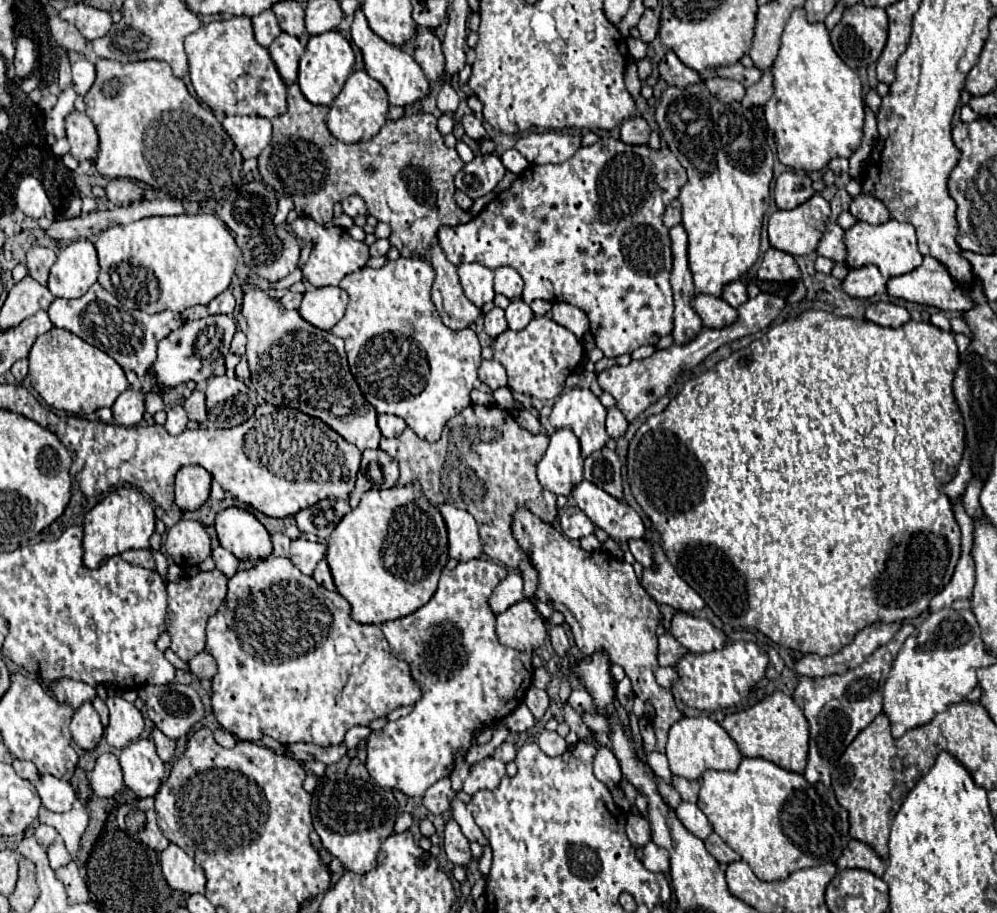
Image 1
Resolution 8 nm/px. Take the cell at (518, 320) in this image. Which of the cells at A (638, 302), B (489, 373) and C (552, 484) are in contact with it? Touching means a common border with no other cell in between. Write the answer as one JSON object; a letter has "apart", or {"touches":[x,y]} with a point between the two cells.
{"A":{"touches":[524,301]},"B":"apart","C":"apart"}

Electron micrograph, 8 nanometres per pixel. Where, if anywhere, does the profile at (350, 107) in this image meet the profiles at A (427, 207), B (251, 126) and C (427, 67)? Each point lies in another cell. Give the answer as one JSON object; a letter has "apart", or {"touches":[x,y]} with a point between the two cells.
{"A":{"touches":[344,141]},"B":"apart","C":"apart"}

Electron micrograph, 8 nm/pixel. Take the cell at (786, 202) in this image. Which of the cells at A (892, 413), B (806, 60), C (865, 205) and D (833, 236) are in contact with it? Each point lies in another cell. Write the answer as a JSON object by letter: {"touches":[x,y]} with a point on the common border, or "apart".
{"A":"apart","B":{"touches":[800,170]},"C":"apart","D":"apart"}

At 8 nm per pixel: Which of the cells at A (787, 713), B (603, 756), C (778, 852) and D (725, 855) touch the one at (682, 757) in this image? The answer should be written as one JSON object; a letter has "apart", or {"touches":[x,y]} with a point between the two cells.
{"A":{"touches":[732,739]},"B":"apart","C":{"touches":[721,769]},"D":"apart"}

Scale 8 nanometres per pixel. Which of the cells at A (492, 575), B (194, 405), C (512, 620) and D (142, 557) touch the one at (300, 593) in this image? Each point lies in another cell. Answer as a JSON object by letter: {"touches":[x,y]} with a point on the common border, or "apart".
{"A":{"touches":[405,661]},"B":"apart","C":"apart","D":"apart"}

